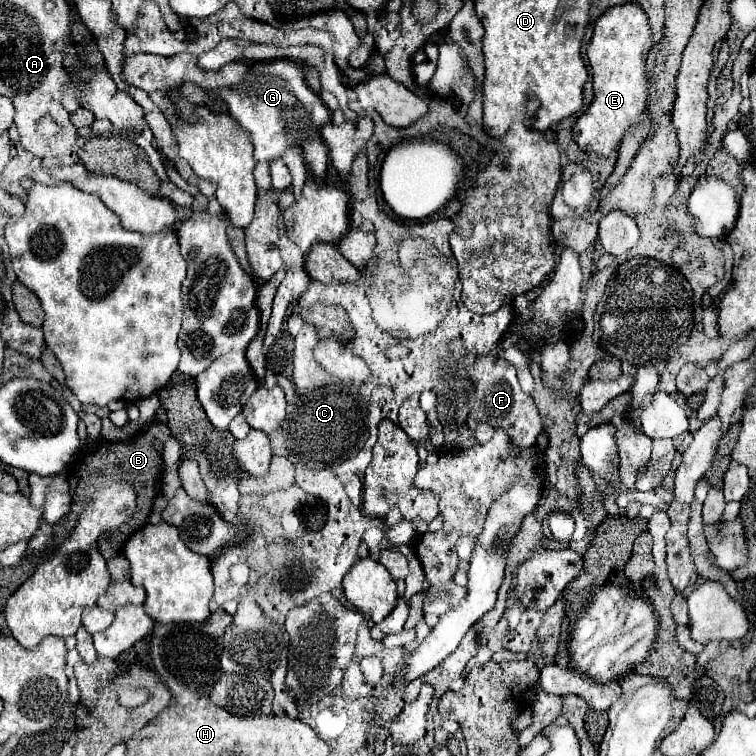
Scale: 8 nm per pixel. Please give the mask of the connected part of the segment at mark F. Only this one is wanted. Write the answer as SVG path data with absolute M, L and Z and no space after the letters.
M488 354L474 362L470 378L474 380L470 412L494 428L504 428L518 448L534 446L536 436L542 432L542 418L534 406L534 400L522 392L516 378L516 368L508 360Z

